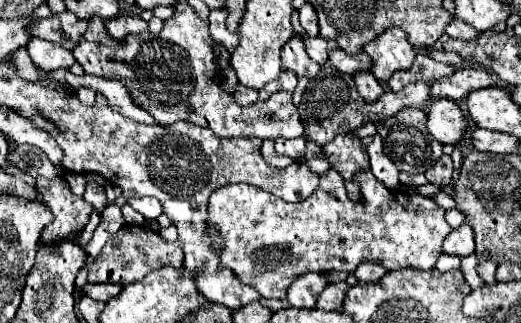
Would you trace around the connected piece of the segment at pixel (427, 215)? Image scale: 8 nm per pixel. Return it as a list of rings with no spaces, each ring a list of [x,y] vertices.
[[[331,169],[321,177],[319,187],[305,201],[287,203],[255,185],[239,183],[219,187],[209,197],[209,225],[217,229],[221,237],[219,247],[219,267],[231,269],[245,285],[257,289],[265,299],[285,299],[289,285],[309,273],[327,273],[327,271],[355,271],[363,261],[381,263],[385,269],[415,267],[429,271],[435,267],[435,261],[443,253],[443,239],[451,233],[449,223],[445,221],[445,209],[439,207],[433,199],[423,195],[413,195],[409,191],[389,191],[385,189],[379,201],[355,203],[347,197],[341,175]]]

